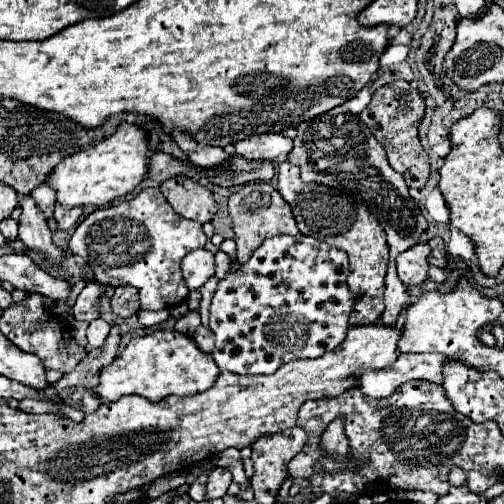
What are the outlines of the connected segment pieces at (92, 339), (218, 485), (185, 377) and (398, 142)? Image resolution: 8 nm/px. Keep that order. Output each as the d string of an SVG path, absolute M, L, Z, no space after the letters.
M94 319L90 321L88 329L86 329L86 337L88 337L88 347L100 347L104 345L106 337L110 333L110 325L104 319Z
M216 467L208 473L208 483L206 483L206 489L208 489L208 499L214 499L214 497L224 497L228 485L232 483L232 475L228 469L222 469L222 467Z
M158 329L152 335L136 337L128 347L116 357L116 361L102 369L100 385L96 393L104 401L118 401L124 395L142 395L150 401L160 401L168 395L192 395L210 389L220 375L218 365L212 355L202 353L196 341L174 329Z
M394 81L390 85L378 87L372 95L370 105L360 113L360 119L368 125L368 129L372 129L376 141L384 145L392 169L404 175L406 185L414 189L422 189L430 175L428 153L422 149L418 141L418 121L424 115L424 109L424 99L420 97L416 87L412 87L406 81Z

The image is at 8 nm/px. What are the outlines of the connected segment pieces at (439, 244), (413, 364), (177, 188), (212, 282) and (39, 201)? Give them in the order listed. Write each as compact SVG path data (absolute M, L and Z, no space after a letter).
M434 237L434 239L428 239L426 243L432 249L430 263L434 263L436 267L446 267L446 257L444 257L446 255L446 245L444 245L444 241L440 237Z
M420 353L420 355L398 355L394 365L386 369L366 369L358 371L358 387L368 397L390 397L394 389L410 379L428 379L432 383L442 383L442 363L448 357L442 353Z
M176 177L164 181L160 185L160 193L170 201L172 209L178 215L186 219L196 219L200 223L210 221L218 209L212 193L190 177Z
M214 276L211 277L201 288L200 291L200 315L202 315L202 325L209 328L209 308L212 297L216 291L219 279Z
M40 185L38 189L34 189L30 193L30 197L36 201L36 205L42 209L44 217L50 219L54 213L54 205L56 205L56 193L48 187L48 185Z

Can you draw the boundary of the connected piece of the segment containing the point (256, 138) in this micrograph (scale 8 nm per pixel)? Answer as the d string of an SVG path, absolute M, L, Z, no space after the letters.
M282 133L252 135L244 141L234 143L234 155L246 157L250 161L280 161L292 151L292 139Z

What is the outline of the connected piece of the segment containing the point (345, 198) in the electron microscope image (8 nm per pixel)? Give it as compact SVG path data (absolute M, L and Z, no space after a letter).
M288 159L278 165L278 191L292 207L292 213L298 221L298 229L304 235L316 237L318 241L328 243L330 247L344 249L350 259L350 275L348 275L348 289L358 295L352 313L350 325L372 325L380 319L384 311L384 277L388 267L388 243L382 225L368 213L368 209L356 203L350 195L328 189L318 183L302 183L300 169L292 165Z

